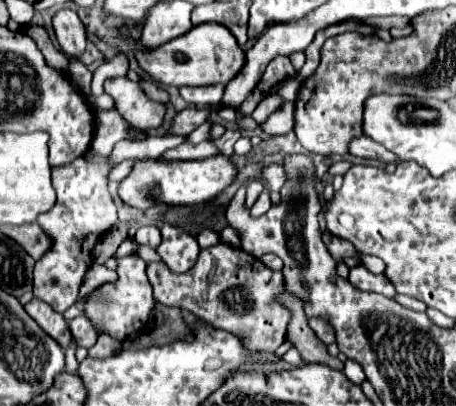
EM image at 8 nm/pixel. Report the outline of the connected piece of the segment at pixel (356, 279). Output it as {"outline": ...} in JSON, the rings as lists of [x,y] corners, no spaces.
{"outline":[[[354,266],[350,268],[348,280],[358,288],[358,290],[366,290],[366,292],[378,292],[384,294],[388,298],[392,298],[396,294],[392,282],[388,282],[388,278],[384,278],[384,274],[372,274],[368,268],[364,266]]]}

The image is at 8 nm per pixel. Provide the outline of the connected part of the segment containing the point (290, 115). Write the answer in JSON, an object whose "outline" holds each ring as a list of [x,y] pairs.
{"outline":[[[285,102],[284,106],[274,112],[260,128],[270,134],[270,136],[276,136],[276,134],[288,134],[290,130],[293,130],[295,123],[295,106],[292,102]]]}

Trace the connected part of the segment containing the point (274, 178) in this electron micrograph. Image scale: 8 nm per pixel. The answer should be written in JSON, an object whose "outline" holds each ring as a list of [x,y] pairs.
{"outline":[[[272,164],[272,166],[264,168],[260,176],[264,176],[264,180],[268,182],[268,188],[270,190],[276,190],[276,192],[280,192],[280,188],[284,186],[284,182],[288,178],[286,172],[282,170],[282,166],[278,166],[278,164]]]}

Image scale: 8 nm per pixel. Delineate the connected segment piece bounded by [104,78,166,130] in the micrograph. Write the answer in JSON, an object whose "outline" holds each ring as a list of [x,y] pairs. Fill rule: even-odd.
{"outline":[[[110,78],[104,82],[104,92],[114,98],[118,114],[140,130],[160,126],[164,118],[164,104],[152,102],[144,96],[142,88],[128,78]]]}

